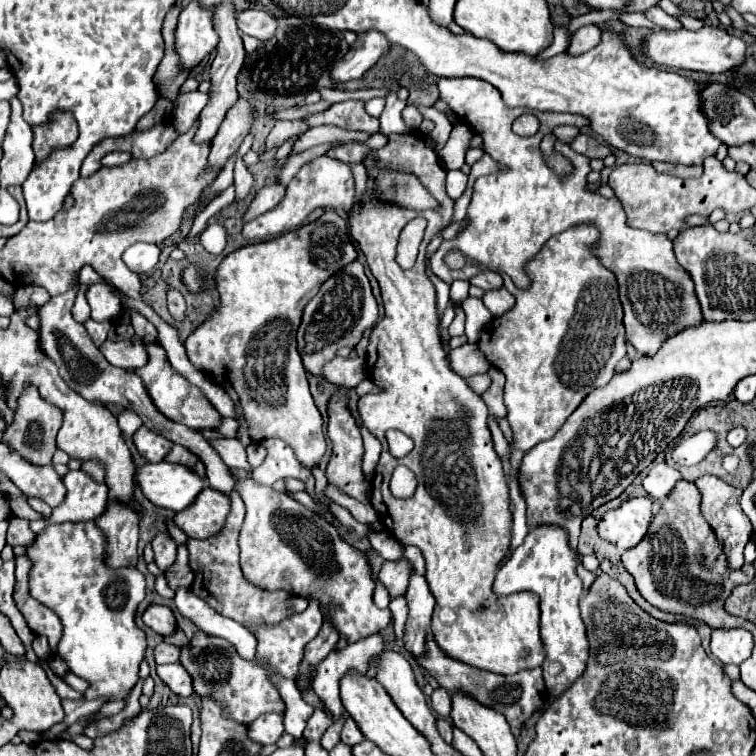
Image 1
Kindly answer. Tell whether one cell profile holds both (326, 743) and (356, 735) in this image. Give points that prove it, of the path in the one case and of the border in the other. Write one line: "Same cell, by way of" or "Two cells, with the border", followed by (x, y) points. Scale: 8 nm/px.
Two cells, with the border (341, 741), (341, 731), (343, 729), (343, 725), (345, 725), (347, 717), (350, 716)

